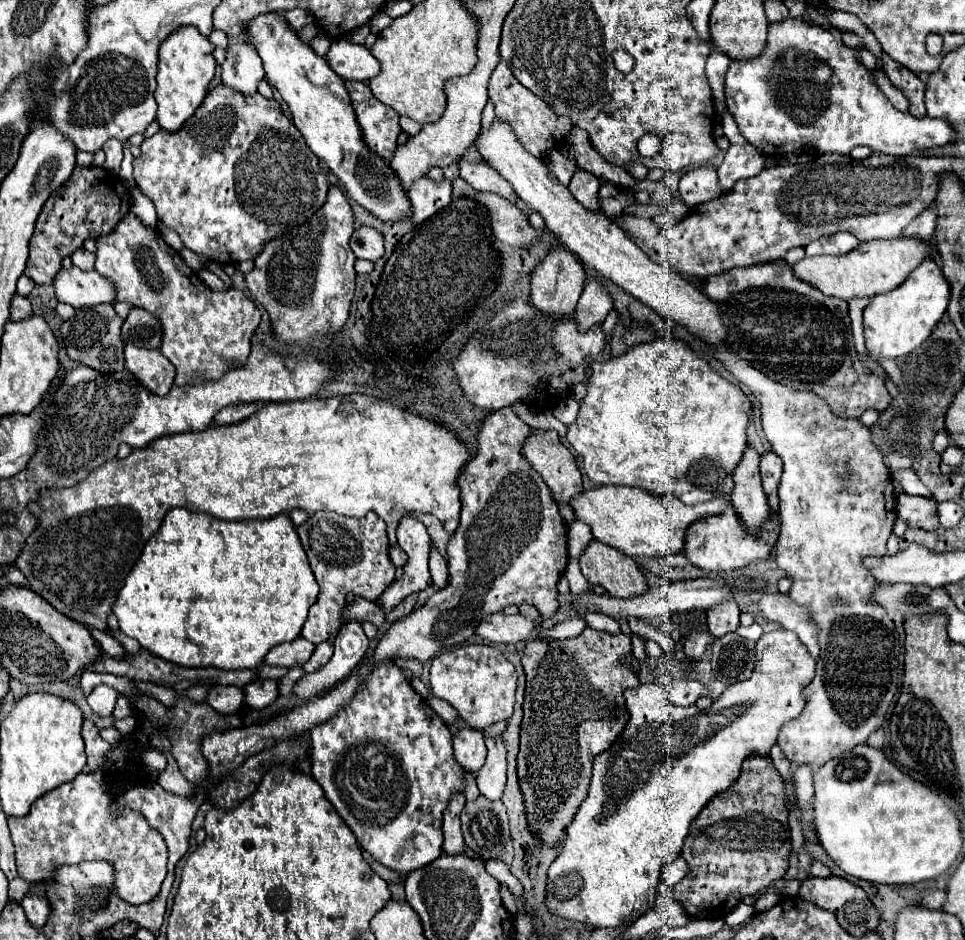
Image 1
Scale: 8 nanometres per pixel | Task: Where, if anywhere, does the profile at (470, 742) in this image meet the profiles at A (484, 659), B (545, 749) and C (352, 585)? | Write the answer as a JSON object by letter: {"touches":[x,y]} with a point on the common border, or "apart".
{"A":{"touches":[472,727]},"B":"apart","C":"apart"}

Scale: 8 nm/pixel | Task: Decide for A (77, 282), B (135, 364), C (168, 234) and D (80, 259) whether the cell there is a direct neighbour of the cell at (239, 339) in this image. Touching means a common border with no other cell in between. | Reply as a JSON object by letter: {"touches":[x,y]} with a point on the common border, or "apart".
{"A":{"touches":[110,282]},"B":{"touches":[172,364]},"C":{"touches":[164,239]},"D":{"touches":[95,261]}}

